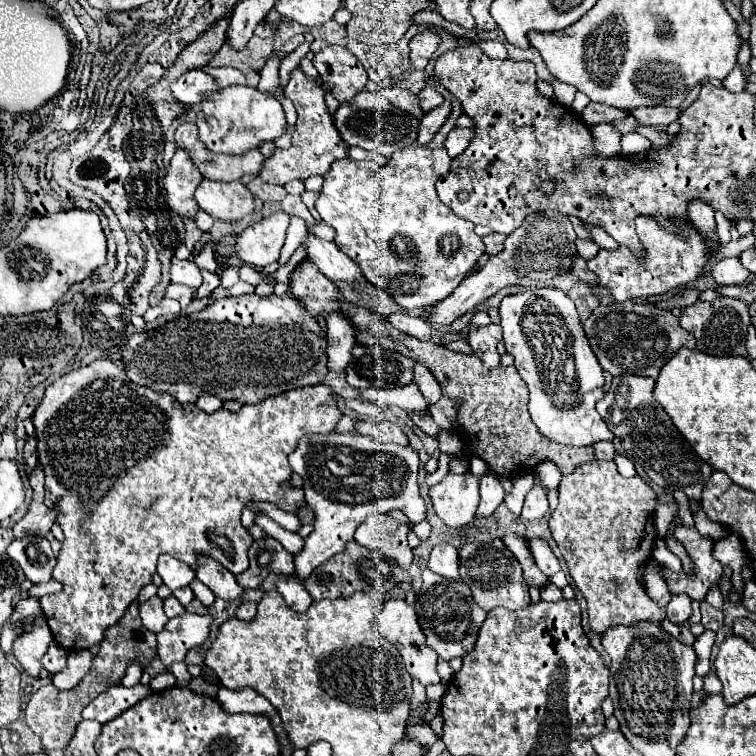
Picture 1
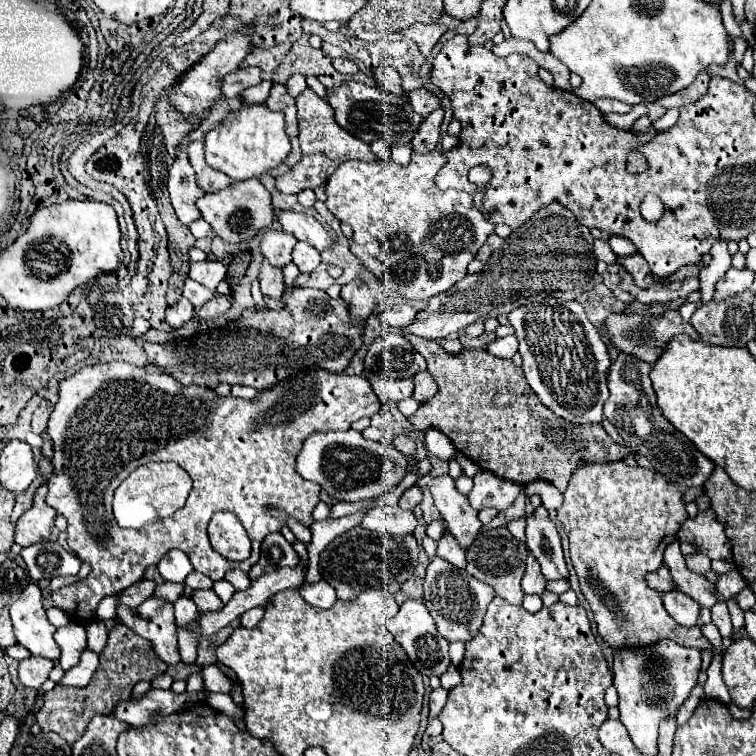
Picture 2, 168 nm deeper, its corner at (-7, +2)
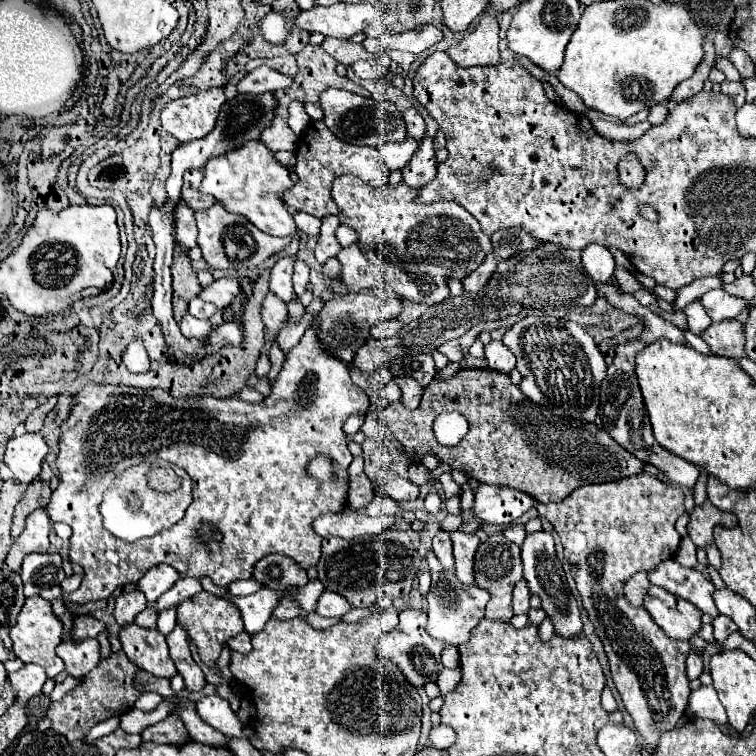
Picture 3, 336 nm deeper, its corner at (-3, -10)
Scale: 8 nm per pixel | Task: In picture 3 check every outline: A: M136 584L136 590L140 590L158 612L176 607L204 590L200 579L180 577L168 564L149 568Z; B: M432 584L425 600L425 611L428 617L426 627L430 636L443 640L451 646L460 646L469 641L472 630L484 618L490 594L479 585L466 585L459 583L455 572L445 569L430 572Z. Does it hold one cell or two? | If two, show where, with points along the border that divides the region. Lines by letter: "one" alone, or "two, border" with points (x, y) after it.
A: two, border (179, 576), (176, 582), (153, 604)
B: one

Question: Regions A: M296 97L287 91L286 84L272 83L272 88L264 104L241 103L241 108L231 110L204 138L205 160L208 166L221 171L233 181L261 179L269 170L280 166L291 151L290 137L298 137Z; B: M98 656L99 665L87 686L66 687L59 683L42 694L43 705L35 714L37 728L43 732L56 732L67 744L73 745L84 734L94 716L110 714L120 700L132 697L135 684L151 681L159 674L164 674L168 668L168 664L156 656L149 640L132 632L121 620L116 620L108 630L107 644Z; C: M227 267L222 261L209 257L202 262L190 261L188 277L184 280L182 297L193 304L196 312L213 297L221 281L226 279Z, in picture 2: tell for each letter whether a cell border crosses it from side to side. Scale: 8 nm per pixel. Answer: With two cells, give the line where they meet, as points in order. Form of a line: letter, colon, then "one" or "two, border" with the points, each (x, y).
A: two, border (264, 104), (282, 113), (285, 120), (285, 131), (290, 136)
B: one
C: two, border (187, 277), (200, 283), (213, 291)

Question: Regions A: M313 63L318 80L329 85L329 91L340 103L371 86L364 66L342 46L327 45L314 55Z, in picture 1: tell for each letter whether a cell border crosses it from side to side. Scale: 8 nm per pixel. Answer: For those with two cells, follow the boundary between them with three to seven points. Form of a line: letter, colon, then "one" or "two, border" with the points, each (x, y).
A: one

